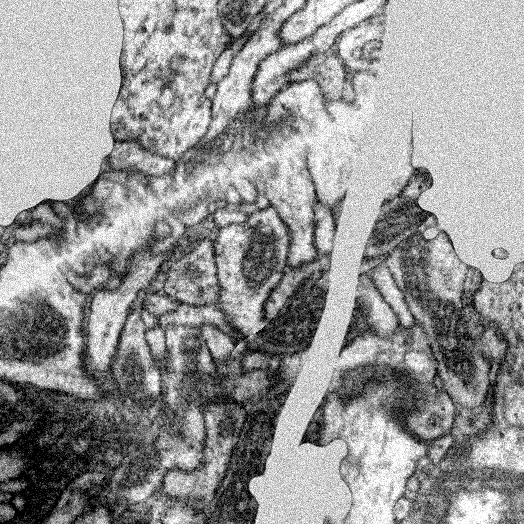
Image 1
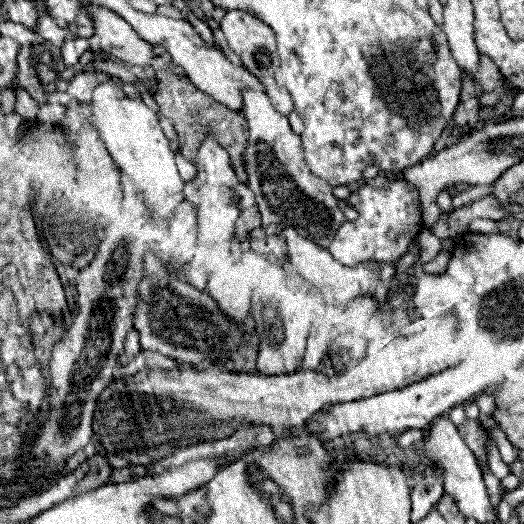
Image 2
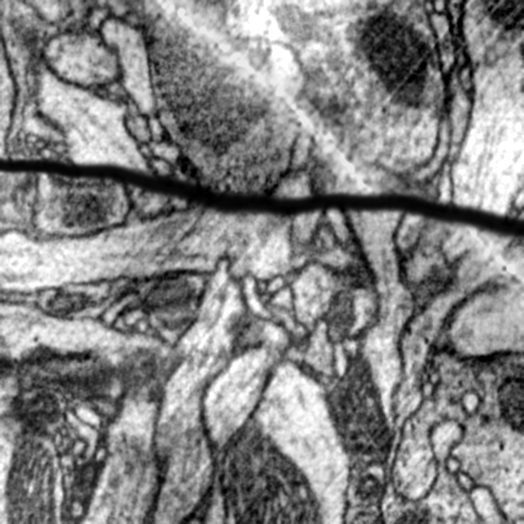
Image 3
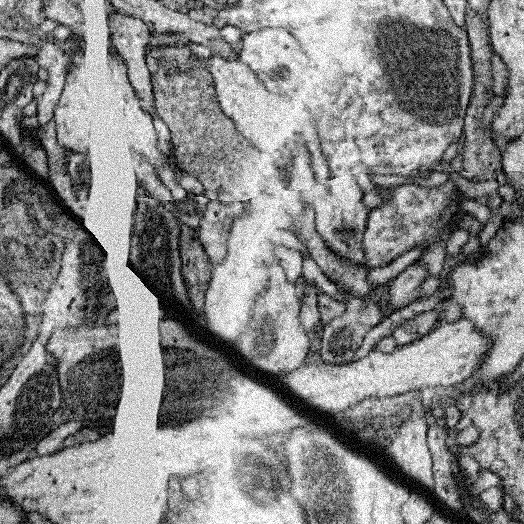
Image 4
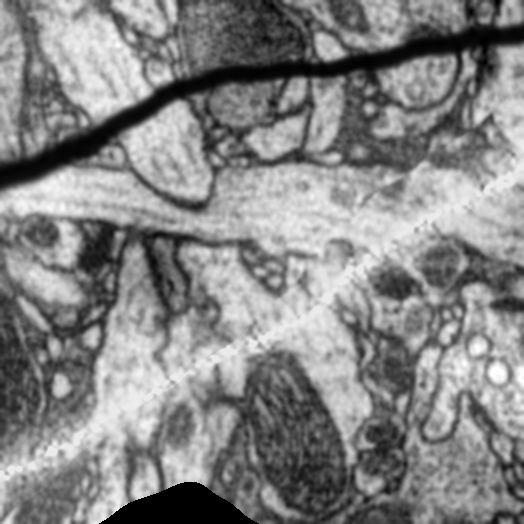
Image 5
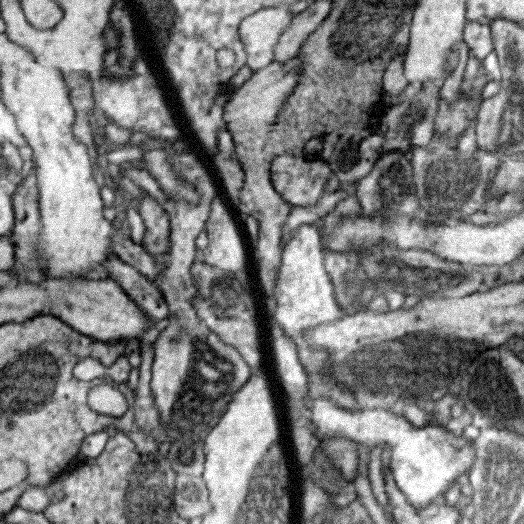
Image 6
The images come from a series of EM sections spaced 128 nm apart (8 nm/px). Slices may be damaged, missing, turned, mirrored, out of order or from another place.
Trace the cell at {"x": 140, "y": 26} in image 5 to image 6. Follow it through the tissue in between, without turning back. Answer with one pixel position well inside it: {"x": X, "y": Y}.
{"x": 508, "y": 1}

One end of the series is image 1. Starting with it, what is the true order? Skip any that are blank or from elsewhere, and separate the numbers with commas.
1, 2, 4, 6, 3, 5

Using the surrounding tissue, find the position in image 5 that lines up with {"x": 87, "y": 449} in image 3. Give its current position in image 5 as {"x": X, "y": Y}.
{"x": 72, "y": 396}

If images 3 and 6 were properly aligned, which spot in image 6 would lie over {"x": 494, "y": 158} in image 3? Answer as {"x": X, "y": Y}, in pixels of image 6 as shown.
{"x": 41, "y": 113}

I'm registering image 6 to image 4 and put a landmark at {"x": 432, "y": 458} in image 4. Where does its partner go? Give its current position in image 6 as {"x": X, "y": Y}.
{"x": 141, "y": 418}

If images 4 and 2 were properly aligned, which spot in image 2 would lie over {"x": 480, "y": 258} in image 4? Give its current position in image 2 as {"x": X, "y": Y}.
{"x": 441, "y": 257}

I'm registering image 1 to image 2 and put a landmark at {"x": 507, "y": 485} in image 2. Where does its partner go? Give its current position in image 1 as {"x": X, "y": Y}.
{"x": 64, "y": 491}

